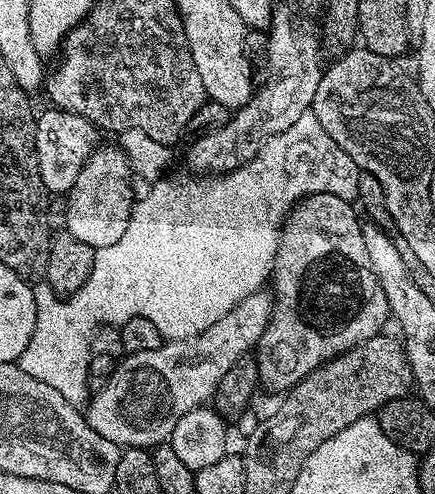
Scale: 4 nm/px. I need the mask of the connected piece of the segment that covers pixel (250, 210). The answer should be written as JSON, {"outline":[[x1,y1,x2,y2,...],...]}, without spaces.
{"outline":[[311,111,300,115,300,119,296,119,296,123,292,127,288,127,288,131,268,139,268,143,264,143,264,147,256,155,256,159,252,159,247,165,239,165,231,173,214,175,209,179,198,179,202,181,166,181,167,179,159,179,153,182,147,188,150,190,147,191,146,197,139,196,135,200,134,209,130,212,128,227,125,229,124,235,120,235,120,239,116,239,116,243,112,243,112,247,104,247,95,252,92,275,88,275,88,283,84,283,84,287,80,287,80,291,71,293,63,299,45,283,34,285,36,331,32,335,32,339,28,339,28,347,24,347,24,351,20,354,16,363,28,375,32,375,32,379,40,379,40,383,48,383,48,387,52,387,52,391,60,391,60,395,64,395,64,399,68,399,70,405,75,407,85,406,88,401,87,381,90,377,90,348,93,345,94,335,99,329,103,326,120,327,128,319,143,317,149,319,152,323,156,323,156,331,160,331,160,335,166,341,186,341,190,337,200,336,204,331,208,331,208,327,212,327,212,323,224,319,224,315,228,315,228,311,232,311,232,307,236,307,244,299,248,299,248,295,259,292,265,286,262,284,265,281,267,284,271,280,274,261,278,258,278,244,282,238,282,226,285,225,291,209,305,197,311,197,317,193,357,194,359,172,357,163,334,142,332,135,328,135,328,131,324,131,324,127,320,127,320,119,316,119,316,115]]}

